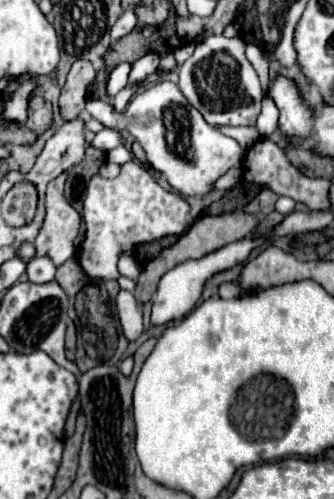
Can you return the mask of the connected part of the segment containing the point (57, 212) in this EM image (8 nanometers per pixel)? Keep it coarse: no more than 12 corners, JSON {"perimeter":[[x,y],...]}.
{"perimeter":[[63,174],[47,186],[35,256],[61,266],[73,256],[79,212],[63,196]]}

